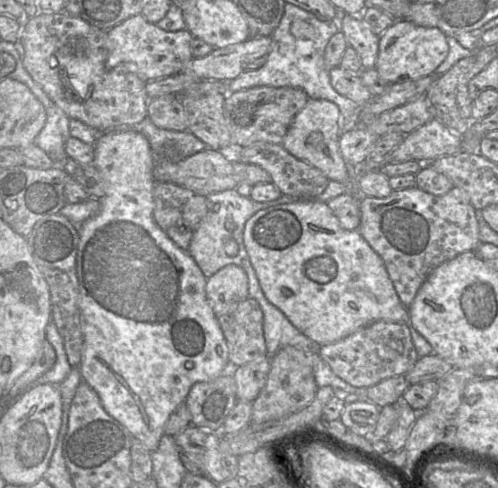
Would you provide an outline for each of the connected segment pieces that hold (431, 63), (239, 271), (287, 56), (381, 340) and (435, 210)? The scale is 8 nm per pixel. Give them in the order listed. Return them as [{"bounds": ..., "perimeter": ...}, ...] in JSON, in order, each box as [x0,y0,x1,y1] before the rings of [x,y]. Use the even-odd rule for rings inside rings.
[{"bounds":[374,19,449,84],"perimeter":[[[406,19],[394,23],[379,36],[379,51],[374,70],[384,84],[416,81],[435,74],[449,52],[447,36],[438,28],[427,28]]]},{"bounds":[205,265,249,316],"perimeter":[[[228,265],[207,278],[205,290],[216,316],[223,316],[249,297],[248,276],[242,267]]]},{"bounds":[226,3,358,130],"perimeter":[[[286,3],[281,21],[270,35],[272,45],[266,63],[259,69],[244,71],[234,80],[226,82],[226,93],[261,86],[299,88],[305,91],[309,100],[325,99],[335,103],[340,110],[343,130],[350,127],[353,124],[358,105],[332,87],[329,67],[326,65],[324,58],[326,46],[337,32],[339,32],[338,21],[321,21],[311,13]],[[295,20],[301,20],[309,24],[305,39],[298,39],[291,33],[291,24]]]},{"bounds":[319,320,419,388],"perimeter":[[[383,320],[373,322],[337,342],[320,346],[319,356],[336,376],[358,388],[368,388],[385,379],[405,375],[419,358],[408,326]]]},{"bounds":[359,186,481,307],"perimeter":[[[454,186],[448,193],[435,196],[418,187],[393,190],[384,198],[361,197],[359,199],[361,222],[359,233],[382,258],[394,288],[405,307],[413,302],[418,290],[429,274],[442,263],[465,252],[475,252],[481,244],[478,211],[470,203],[467,194]]]}]

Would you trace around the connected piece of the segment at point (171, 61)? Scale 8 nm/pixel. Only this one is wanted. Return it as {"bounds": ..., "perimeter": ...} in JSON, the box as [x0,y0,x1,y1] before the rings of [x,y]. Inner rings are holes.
{"bounds":[104,14,194,82],"perimeter":[[[141,14],[126,19],[106,30],[104,34],[106,66],[114,68],[124,64],[145,82],[180,74],[194,58],[191,52],[193,36],[188,30],[165,31],[148,22]]]}

